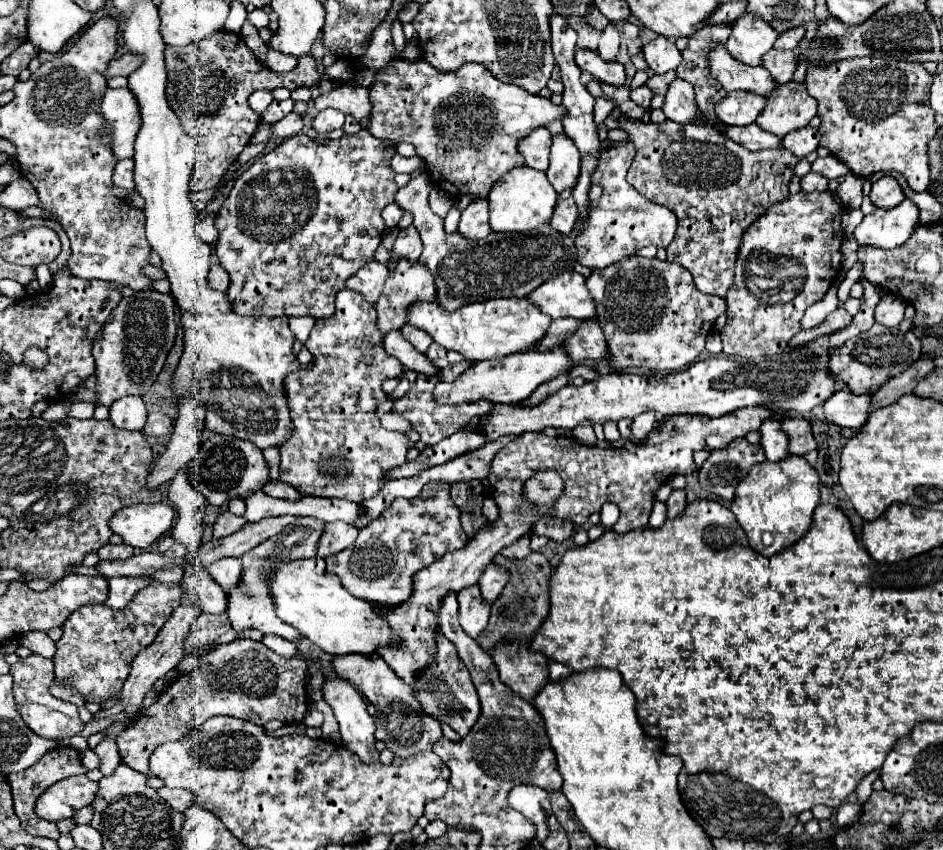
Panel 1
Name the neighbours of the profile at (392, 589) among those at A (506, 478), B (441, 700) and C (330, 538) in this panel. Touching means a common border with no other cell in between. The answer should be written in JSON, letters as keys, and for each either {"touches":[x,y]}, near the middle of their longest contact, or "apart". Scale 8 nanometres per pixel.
{"A":{"touches":[414,574]},"B":"apart","C":{"touches":[347,547]}}

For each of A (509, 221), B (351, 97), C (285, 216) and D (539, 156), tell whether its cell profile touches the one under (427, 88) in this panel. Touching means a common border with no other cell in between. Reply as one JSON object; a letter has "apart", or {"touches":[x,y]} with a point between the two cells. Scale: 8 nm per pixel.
{"A":{"touches":[500,177]},"B":{"touches":[372,104]},"C":{"touches":[379,137]},"D":{"touches":[520,139]}}

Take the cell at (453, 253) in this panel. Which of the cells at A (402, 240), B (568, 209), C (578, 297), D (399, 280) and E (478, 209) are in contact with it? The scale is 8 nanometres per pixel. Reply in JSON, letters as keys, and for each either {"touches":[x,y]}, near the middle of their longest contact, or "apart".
{"A":{"touches":[420,239]},"B":{"touches":[558,231]},"C":{"touches":[548,279]},"D":{"touches":[432,275]},"E":{"touches":[472,238]}}

